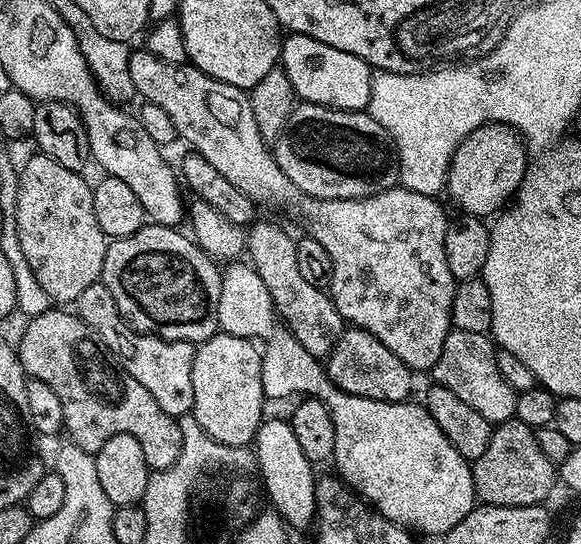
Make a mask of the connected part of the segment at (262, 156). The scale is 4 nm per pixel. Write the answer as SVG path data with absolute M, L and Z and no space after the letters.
M146 50L132 51L129 71L136 93L143 96L146 103L165 109L169 118L173 118L173 126L177 126L179 140L191 144L187 146L202 154L228 182L241 190L241 194L255 201L256 205L288 208L291 212L300 212L308 220L306 231L325 246L333 261L329 295L343 321L352 328L373 334L377 342L389 346L412 373L430 373L434 369L437 358L441 358L441 346L445 346L447 333L452 331L451 307L457 283L453 274L449 274L449 261L445 259L445 230L449 215L435 196L396 186L356 200L314 200L293 186L275 161L274 151L268 141L261 138L261 130L257 130L251 97L244 89L215 80L190 62L165 62Z

